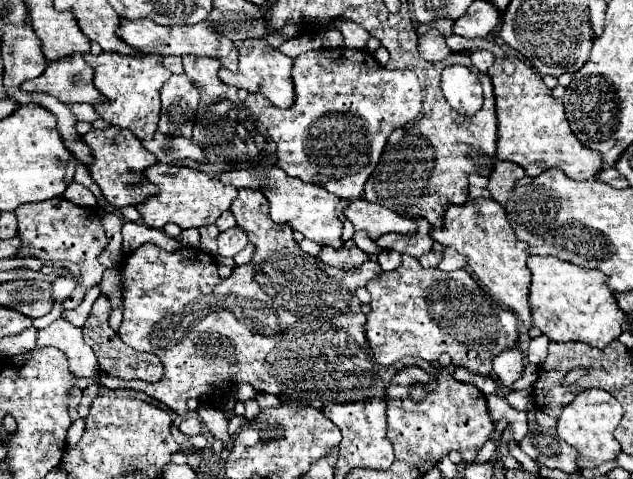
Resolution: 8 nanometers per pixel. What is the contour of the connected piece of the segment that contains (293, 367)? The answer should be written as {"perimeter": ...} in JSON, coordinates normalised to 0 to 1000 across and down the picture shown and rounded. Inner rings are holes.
{"perimeter":[[[382,392],[376,413],[370,418],[367,426],[367,447],[373,455],[373,468],[376,476],[382,476],[389,489],[392,489],[392,501],[395,509],[401,514],[401,534],[392,551],[385,555],[376,555],[370,559],[367,576],[357,580],[357,585],[348,585],[344,568],[341,568],[341,547],[332,539],[332,530],[322,530],[319,522],[310,522],[310,518],[284,518],[278,526],[259,526],[256,518],[243,514],[243,509],[224,509],[218,522],[212,522],[199,547],[196,547],[196,610],[193,610],[193,630],[196,630],[196,664],[193,664],[193,676],[190,676],[190,689],[186,689],[186,701],[193,706],[196,718],[209,722],[212,731],[224,731],[224,735],[237,735],[243,743],[253,747],[253,756],[259,760],[259,789],[256,797],[250,802],[231,802],[231,797],[196,797],[196,793],[186,793],[186,789],[174,789],[167,781],[158,785],[158,797],[174,810],[174,814],[218,814],[218,818],[227,818],[234,823],[237,831],[262,843],[272,860],[291,868],[297,860],[294,852],[294,835],[297,831],[322,831],[329,839],[338,839],[344,843],[351,827],[357,827],[357,806],[363,802],[376,802],[376,797],[392,797],[398,802],[408,818],[427,818],[433,827],[439,827],[442,835],[449,839],[464,839],[464,843],[480,843],[480,848],[496,848],[502,856],[509,856],[518,839],[562,839],[562,835],[578,835],[585,827],[594,827],[594,823],[607,823],[610,810],[616,806],[616,793],[622,789],[622,781],[629,777],[629,764],[603,764],[597,756],[591,756],[591,743],[588,743],[588,731],[581,722],[581,710],[578,710],[578,697],[575,697],[575,672],[578,672],[578,660],[572,656],[569,647],[569,630],[562,622],[562,601],[566,597],[575,597],[585,580],[591,576],[600,576],[603,572],[603,559],[597,555],[597,547],[591,543],[578,543],[572,555],[559,559],[559,564],[534,564],[534,559],[524,559],[512,547],[506,547],[502,539],[493,539],[487,530],[480,530],[468,501],[461,497],[461,480],[455,472],[439,472],[436,463],[427,459],[427,447],[423,447],[423,422],[417,413],[417,405],[411,397],[395,397],[395,392]]]}

